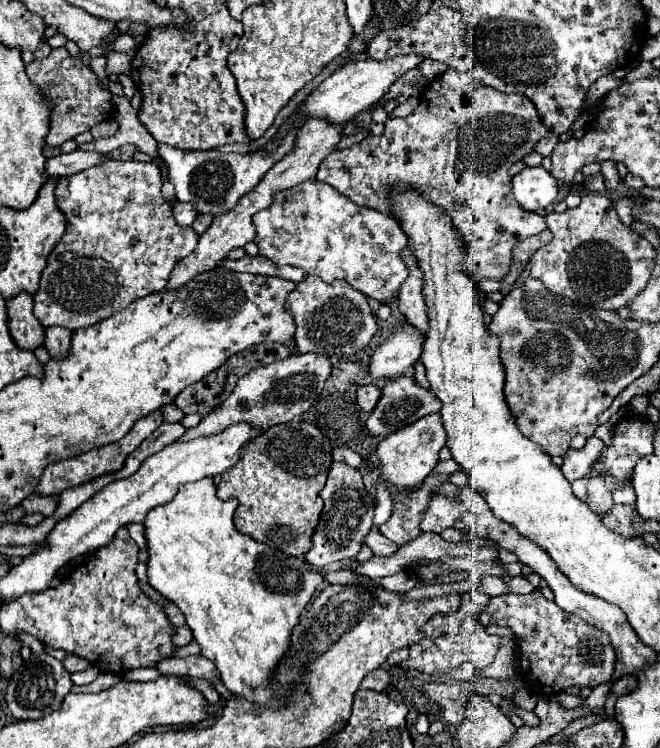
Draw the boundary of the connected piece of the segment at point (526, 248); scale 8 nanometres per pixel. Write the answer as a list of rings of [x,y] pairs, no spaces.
[[[544,229],[542,233],[538,233],[538,235],[534,235],[534,237],[524,239],[522,243],[518,243],[518,245],[512,249],[512,261],[518,261],[522,267],[526,267],[530,255],[532,255],[536,249],[540,249],[542,245],[550,243],[550,239],[552,239],[552,233],[550,233],[548,229]]]

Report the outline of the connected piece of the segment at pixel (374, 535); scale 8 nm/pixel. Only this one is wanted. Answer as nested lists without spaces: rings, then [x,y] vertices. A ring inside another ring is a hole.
[[[375,525],[366,535],[366,545],[374,551],[374,555],[392,555],[398,551],[398,545],[394,545],[390,539],[386,539]]]

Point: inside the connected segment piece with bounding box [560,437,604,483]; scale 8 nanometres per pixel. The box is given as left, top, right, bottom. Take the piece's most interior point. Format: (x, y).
(577, 464)

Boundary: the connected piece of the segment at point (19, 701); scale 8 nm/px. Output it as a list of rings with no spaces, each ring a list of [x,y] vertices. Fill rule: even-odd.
[[[32,655],[32,659],[18,669],[18,675],[12,675],[6,689],[6,703],[16,719],[42,719],[44,715],[62,707],[62,701],[70,693],[72,685],[74,683],[70,681],[70,673],[58,659],[50,655]]]

